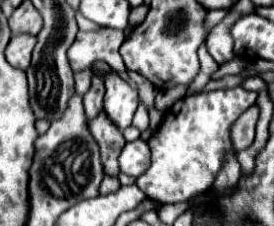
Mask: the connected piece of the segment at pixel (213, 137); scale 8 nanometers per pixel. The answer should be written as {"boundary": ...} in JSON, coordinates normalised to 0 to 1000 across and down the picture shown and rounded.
{"boundary":[[[883,381],[828,398],[770,398],[741,416],[675,425],[646,442],[595,522],[595,549],[566,611],[544,619],[551,646],[551,735],[529,770],[500,788],[500,823],[573,894],[675,894],[712,858],[755,850],[807,743],[814,681],[843,664],[836,566],[872,522],[872,496],[894,496],[934,456],[942,412],[894,398]]]}

